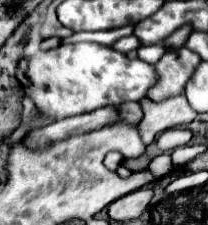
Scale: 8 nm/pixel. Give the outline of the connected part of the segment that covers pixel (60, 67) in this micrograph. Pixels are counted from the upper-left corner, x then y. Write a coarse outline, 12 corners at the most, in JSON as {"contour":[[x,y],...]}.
{"contour":[[81,42],[27,60],[53,120],[143,98],[153,64]]}

